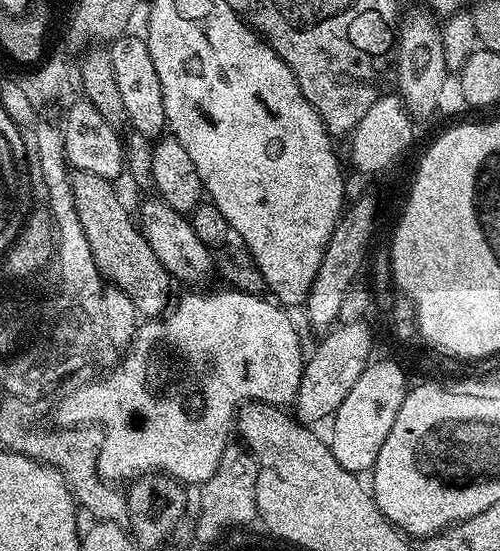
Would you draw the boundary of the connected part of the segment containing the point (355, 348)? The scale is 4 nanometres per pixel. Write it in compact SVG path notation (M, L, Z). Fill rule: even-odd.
M351 320L343 326L337 325L323 335L324 338L316 346L316 351L307 355L302 372L302 380L298 384L298 392L294 403L294 414L301 423L316 424L331 419L336 409L346 400L350 388L358 384L358 376L368 366L372 354L372 338L363 321Z

